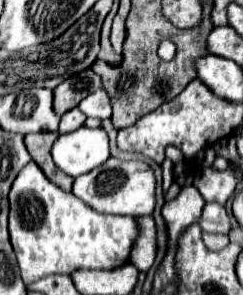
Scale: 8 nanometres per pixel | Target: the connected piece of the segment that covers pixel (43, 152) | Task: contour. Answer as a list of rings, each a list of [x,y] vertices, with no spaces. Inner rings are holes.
[[[32,133],[24,137],[24,145],[30,153],[30,157],[36,161],[36,165],[40,165],[40,169],[44,171],[44,175],[56,183],[60,189],[70,191],[72,189],[72,177],[68,177],[66,173],[62,173],[60,169],[56,169],[52,157],[50,157],[50,147],[54,143],[54,139],[58,137],[58,133]]]

